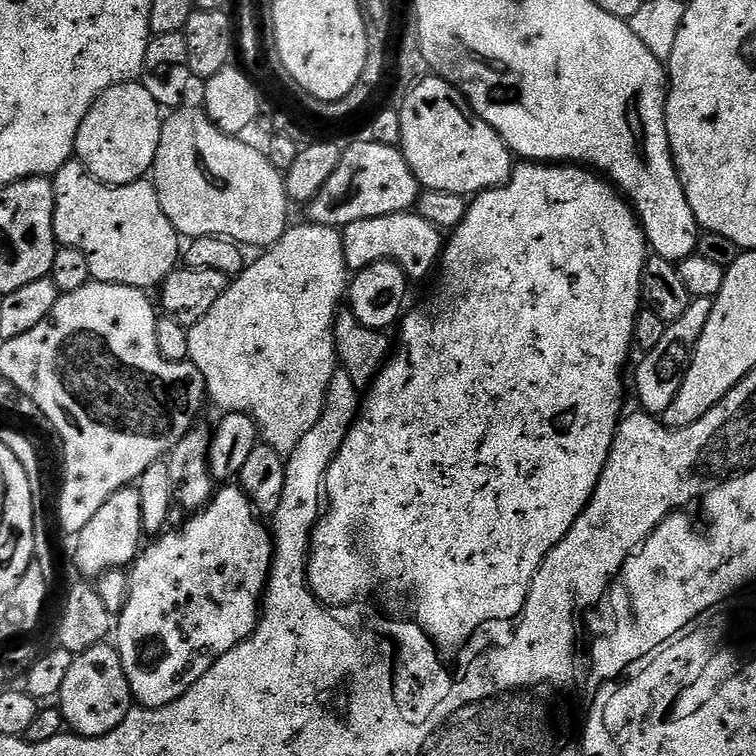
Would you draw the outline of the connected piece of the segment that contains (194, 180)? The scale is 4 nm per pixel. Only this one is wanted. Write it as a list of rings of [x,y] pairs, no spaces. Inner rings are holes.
[[[184,111],[169,115],[172,117],[161,123],[160,141],[156,143],[150,183],[156,190],[162,214],[181,237],[221,236],[223,240],[231,240],[233,244],[239,244],[245,249],[267,250],[290,227],[290,201],[288,192],[284,189],[283,175],[268,161],[267,155],[261,149],[259,152],[258,149],[243,144],[243,139],[220,131],[203,115],[191,116]]]

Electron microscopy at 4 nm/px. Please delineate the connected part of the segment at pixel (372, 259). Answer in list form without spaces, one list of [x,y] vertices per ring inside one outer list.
[[[412,210],[382,218],[366,218],[362,222],[350,222],[342,230],[342,241],[345,265],[353,273],[361,272],[371,264],[388,260],[391,264],[397,264],[405,276],[416,281],[422,279],[431,268],[433,271],[442,256],[441,229]]]

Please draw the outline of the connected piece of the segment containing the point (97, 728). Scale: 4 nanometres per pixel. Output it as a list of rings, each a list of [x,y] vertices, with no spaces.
[[[105,642],[90,650],[73,655],[70,671],[66,673],[66,682],[62,682],[62,690],[58,697],[58,709],[63,723],[69,733],[77,736],[105,736],[114,730],[126,718],[126,714],[134,707],[132,691],[128,689],[128,679],[119,654],[111,643]]]

